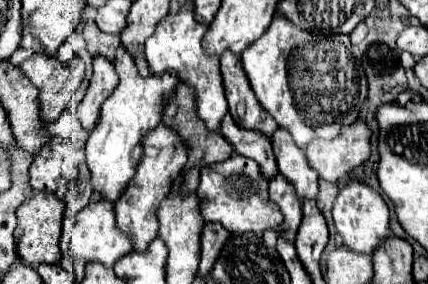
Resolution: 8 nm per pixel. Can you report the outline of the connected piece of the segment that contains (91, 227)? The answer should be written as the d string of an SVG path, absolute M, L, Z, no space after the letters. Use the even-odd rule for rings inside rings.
M94 198L86 208L82 208L76 216L74 228L72 228L72 254L76 258L82 258L86 262L100 262L106 268L112 268L118 258L122 258L126 252L132 250L130 236L122 230L118 230L114 220L114 204L106 198Z

